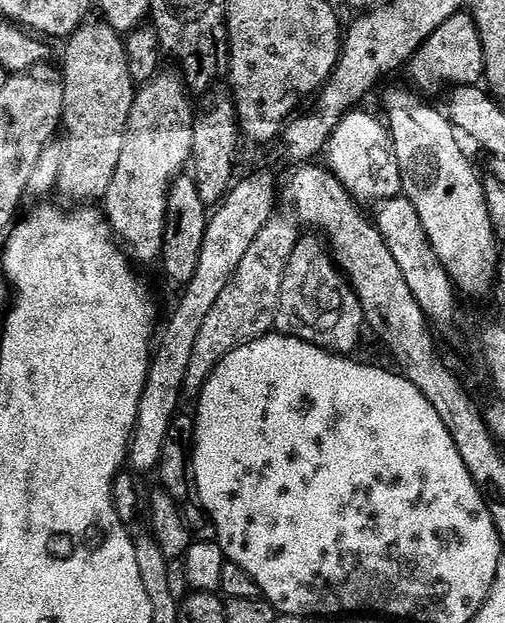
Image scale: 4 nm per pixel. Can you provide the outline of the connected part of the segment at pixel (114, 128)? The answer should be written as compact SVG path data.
M91 18L87 23L75 31L72 36L66 37L63 48L63 68L61 67L61 79L63 82L63 122L62 131L68 132L67 141L61 144L63 157L61 158L60 178L57 187L58 194L64 196L70 203L75 206L87 206L92 202L102 201L103 195L109 190L109 185L113 182L113 173L117 170L117 162L121 158L121 149L125 147L125 134L127 133L127 123L129 114L133 110L135 93L137 91L137 82L129 74L129 58L125 54L125 40L120 33L113 31L102 19Z

